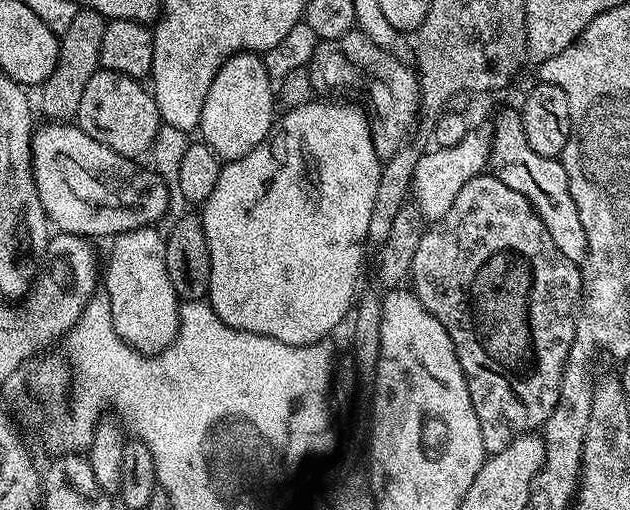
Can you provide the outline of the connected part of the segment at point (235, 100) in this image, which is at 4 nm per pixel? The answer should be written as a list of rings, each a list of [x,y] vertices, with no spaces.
[[[257,53],[233,55],[219,69],[207,101],[203,101],[200,138],[222,161],[242,159],[255,145],[259,145],[273,128],[275,114],[275,83],[264,68],[262,56]]]

